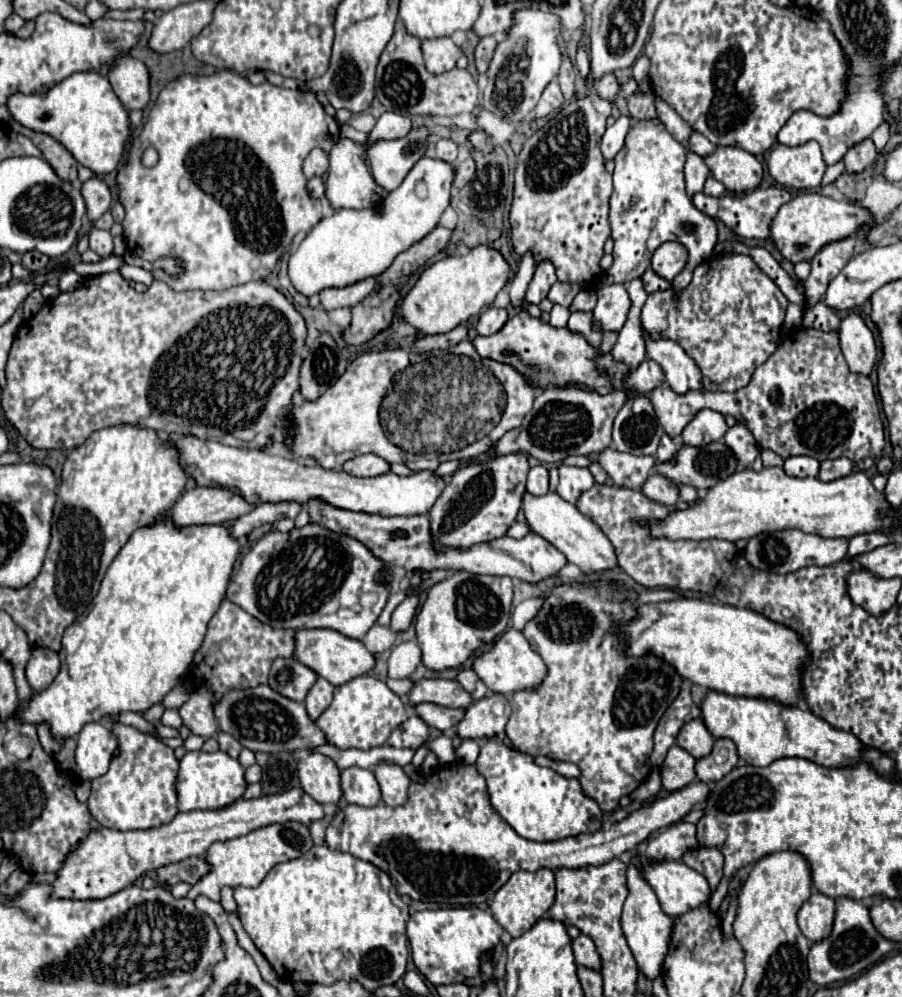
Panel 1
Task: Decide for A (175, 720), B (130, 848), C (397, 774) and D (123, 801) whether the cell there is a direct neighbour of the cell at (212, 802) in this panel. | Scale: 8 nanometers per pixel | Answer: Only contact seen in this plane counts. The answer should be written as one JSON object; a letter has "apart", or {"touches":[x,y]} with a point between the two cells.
{"A":"apart","B":{"touches":[211,809]},"C":"apart","D":{"touches":[175,786]}}

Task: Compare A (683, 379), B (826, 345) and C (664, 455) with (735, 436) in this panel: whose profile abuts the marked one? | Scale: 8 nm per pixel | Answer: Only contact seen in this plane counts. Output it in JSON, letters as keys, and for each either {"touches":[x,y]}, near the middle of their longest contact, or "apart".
{"A":"apart","B":{"touches":[750,431]},"C":"apart"}

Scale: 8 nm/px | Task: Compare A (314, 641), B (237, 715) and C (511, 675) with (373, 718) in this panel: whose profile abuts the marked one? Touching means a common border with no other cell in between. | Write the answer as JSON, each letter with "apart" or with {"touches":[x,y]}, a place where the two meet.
{"A":{"touches":[352,678]},"B":{"touches":[321,730]},"C":"apart"}

